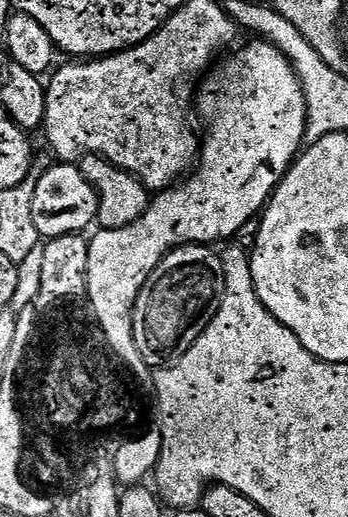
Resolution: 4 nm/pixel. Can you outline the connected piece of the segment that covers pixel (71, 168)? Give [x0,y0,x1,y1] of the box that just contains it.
[33,163,99,239]

